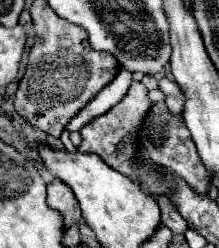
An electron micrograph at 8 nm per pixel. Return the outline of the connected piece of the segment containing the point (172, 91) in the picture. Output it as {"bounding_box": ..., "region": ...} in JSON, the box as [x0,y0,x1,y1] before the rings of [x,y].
{"bounding_box":[159,78,185,116],"region":[[[163,78],[161,82],[159,82],[159,88],[165,92],[165,96],[167,96],[167,108],[169,108],[169,112],[173,114],[173,116],[183,116],[183,104],[185,104],[185,98],[183,98],[183,92],[181,92],[181,88],[179,88],[179,84],[175,84],[173,80],[167,80],[167,78]]]}

